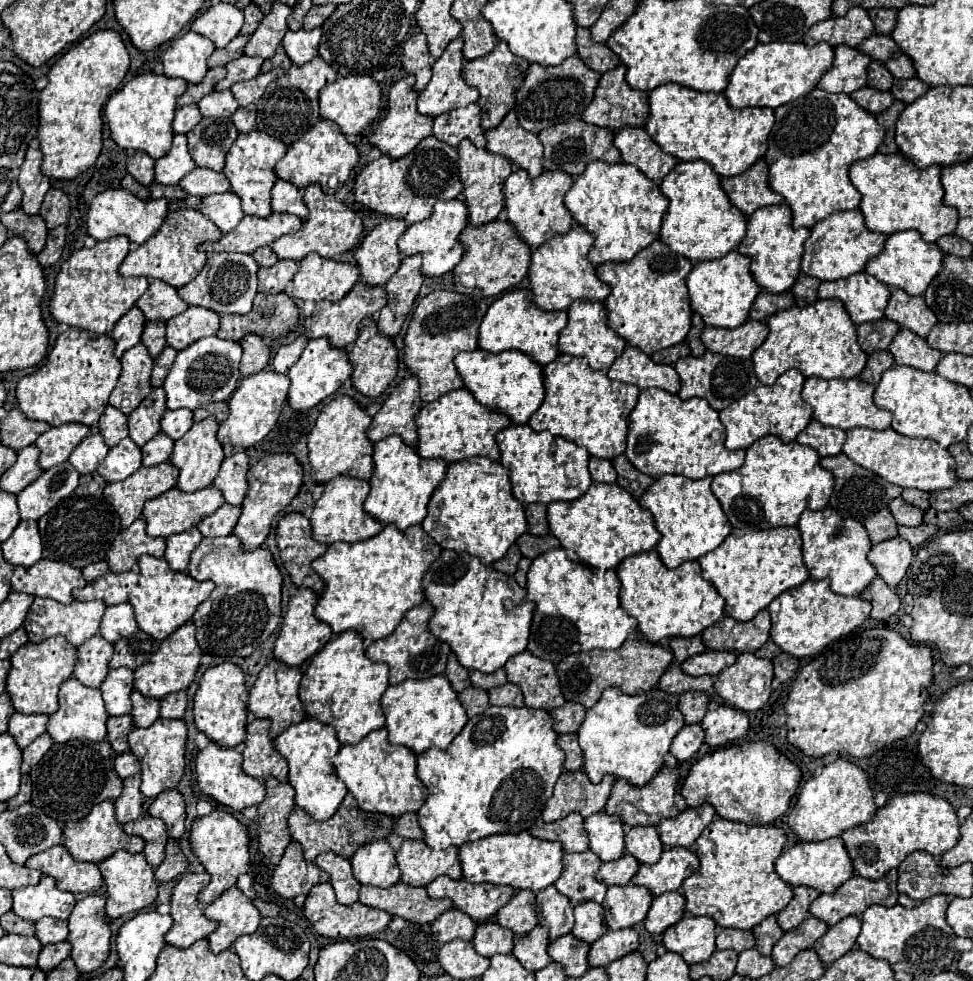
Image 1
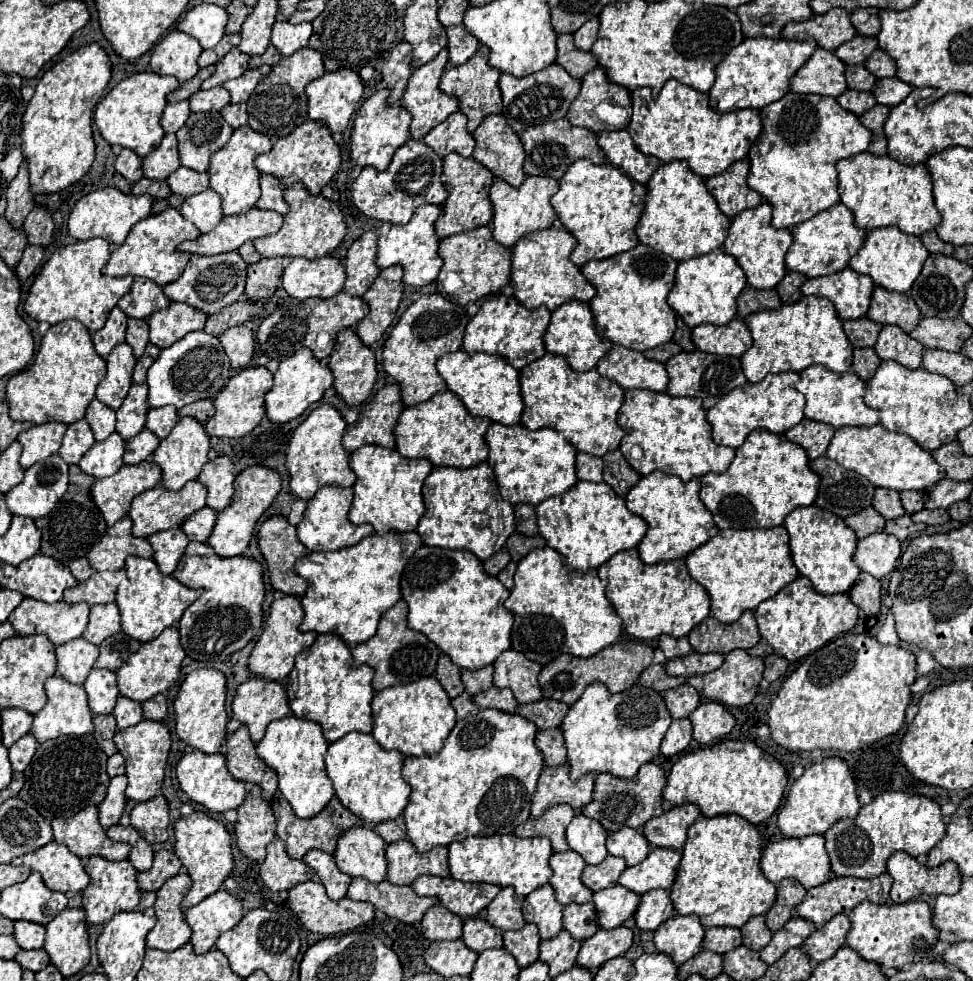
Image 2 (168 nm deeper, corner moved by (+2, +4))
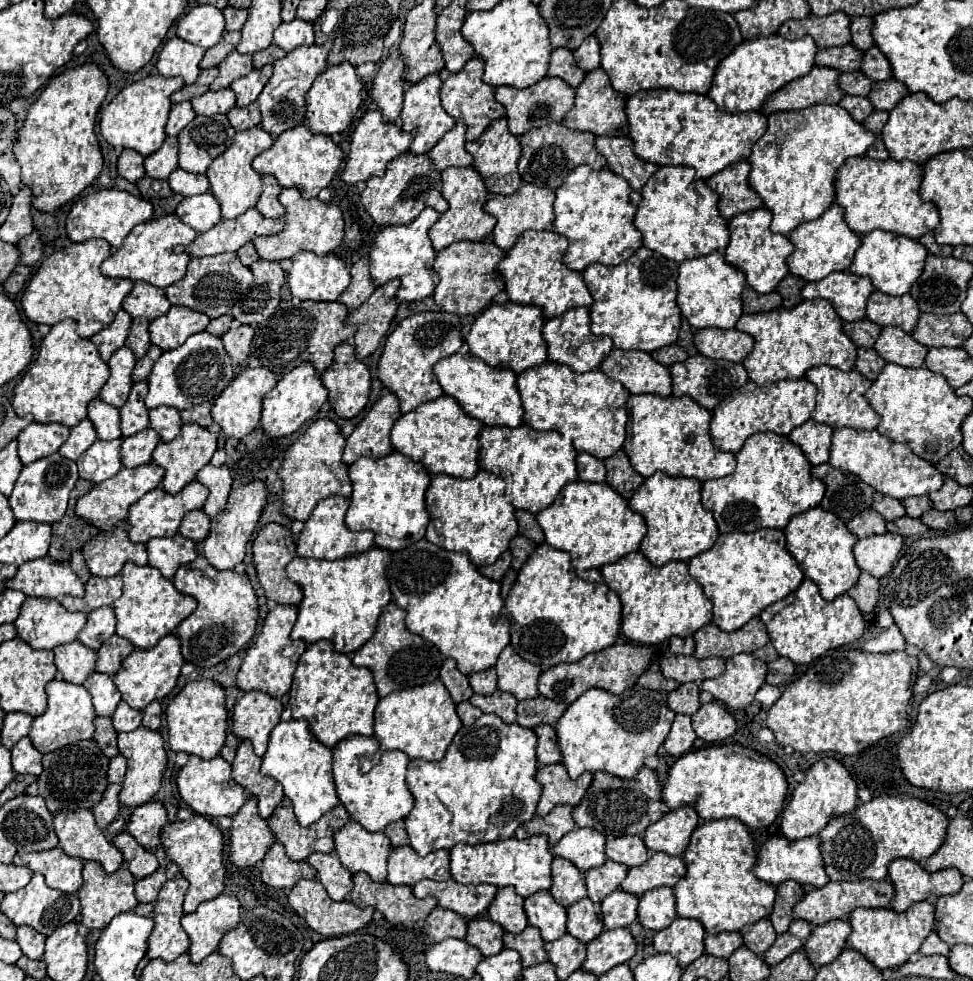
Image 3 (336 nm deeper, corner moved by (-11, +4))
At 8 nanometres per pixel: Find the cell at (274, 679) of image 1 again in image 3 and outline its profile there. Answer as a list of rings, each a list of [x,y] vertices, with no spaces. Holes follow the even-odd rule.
[[[245,692],[233,708],[233,734],[237,738],[249,738],[255,754],[263,756],[269,734],[281,720],[281,712],[281,700],[267,692]]]

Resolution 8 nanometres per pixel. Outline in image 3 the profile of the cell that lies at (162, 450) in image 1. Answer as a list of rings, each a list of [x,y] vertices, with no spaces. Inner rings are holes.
[[[145,428],[143,432],[137,432],[129,438],[123,438],[123,444],[121,444],[123,466],[133,468],[133,466],[149,464],[151,454],[159,442],[161,442],[161,438],[157,436],[157,432],[153,432],[153,428]]]

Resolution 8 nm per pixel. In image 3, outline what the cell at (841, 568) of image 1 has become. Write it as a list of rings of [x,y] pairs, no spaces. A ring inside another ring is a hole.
[[[821,506],[801,512],[793,516],[791,522],[787,524],[785,536],[789,552],[803,568],[803,574],[819,586],[821,596],[825,600],[833,600],[845,594],[849,588],[853,588],[853,584],[857,584],[857,576],[861,574],[853,556],[853,546],[857,542],[857,536],[853,536],[847,524],[839,516],[833,516],[833,512],[825,512]]]

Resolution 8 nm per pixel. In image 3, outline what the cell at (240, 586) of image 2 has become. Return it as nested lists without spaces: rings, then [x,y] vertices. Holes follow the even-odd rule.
[[[199,554],[197,560],[177,570],[173,584],[179,592],[189,594],[199,602],[197,610],[177,626],[181,652],[187,662],[209,668],[235,656],[253,640],[259,622],[259,604],[255,588],[245,572],[217,570]]]

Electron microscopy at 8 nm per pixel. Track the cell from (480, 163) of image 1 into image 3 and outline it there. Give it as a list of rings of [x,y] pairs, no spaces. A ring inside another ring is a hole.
[[[473,166],[465,168],[447,168],[443,172],[443,198],[449,202],[449,210],[441,214],[441,218],[429,230],[429,238],[435,250],[443,250],[459,240],[483,240],[495,228],[495,216],[483,210],[485,200],[489,198],[489,190],[481,180],[481,174]]]

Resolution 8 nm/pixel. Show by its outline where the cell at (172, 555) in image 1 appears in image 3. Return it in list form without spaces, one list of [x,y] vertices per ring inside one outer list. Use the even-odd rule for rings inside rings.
[[[175,534],[171,538],[153,538],[147,542],[149,552],[149,564],[159,568],[165,578],[173,578],[177,568],[181,564],[189,564],[195,560],[197,544],[181,534]]]

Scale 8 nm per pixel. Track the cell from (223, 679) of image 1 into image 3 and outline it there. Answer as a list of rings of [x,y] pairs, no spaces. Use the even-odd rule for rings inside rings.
[[[197,680],[189,682],[167,706],[167,724],[169,724],[169,746],[175,752],[195,754],[199,758],[215,758],[227,738],[227,706],[225,706],[225,688],[215,680]]]

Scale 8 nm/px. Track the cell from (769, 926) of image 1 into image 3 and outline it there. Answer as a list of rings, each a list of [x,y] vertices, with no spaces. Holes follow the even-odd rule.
[[[763,918],[763,920],[755,922],[755,924],[745,926],[745,928],[741,930],[741,934],[743,934],[745,946],[747,946],[751,952],[759,954],[759,956],[763,956],[763,954],[773,946],[773,942],[775,942],[775,938],[777,938],[777,934],[775,934],[773,924],[771,924],[769,918]]]

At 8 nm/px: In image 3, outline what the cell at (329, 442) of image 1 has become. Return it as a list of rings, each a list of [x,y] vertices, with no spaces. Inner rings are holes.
[[[319,418],[295,440],[295,444],[285,452],[285,458],[281,462],[279,476],[283,480],[283,512],[289,518],[307,520],[315,508],[315,504],[327,496],[339,494],[339,496],[351,496],[353,484],[349,484],[349,466],[343,464],[341,456],[345,450],[345,436],[341,434],[341,428],[329,420]]]

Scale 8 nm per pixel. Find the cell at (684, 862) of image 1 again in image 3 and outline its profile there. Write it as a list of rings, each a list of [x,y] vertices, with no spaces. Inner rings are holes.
[[[653,852],[647,864],[631,868],[627,878],[621,882],[625,892],[641,896],[641,890],[653,890],[661,886],[671,886],[685,874],[685,862],[679,856],[669,856],[665,852]]]

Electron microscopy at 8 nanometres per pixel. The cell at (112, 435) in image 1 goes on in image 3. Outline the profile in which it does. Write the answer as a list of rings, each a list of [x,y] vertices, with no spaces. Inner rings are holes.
[[[101,398],[91,400],[91,404],[89,404],[89,420],[95,426],[99,440],[121,438],[119,410],[113,408],[111,404],[105,404]]]

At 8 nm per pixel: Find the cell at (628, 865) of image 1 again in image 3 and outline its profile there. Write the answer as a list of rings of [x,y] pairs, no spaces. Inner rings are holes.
[[[607,860],[601,868],[587,870],[585,882],[587,882],[589,898],[593,902],[601,902],[603,898],[607,898],[613,890],[617,890],[621,886],[627,872],[629,872],[629,866],[617,864],[613,860]]]

